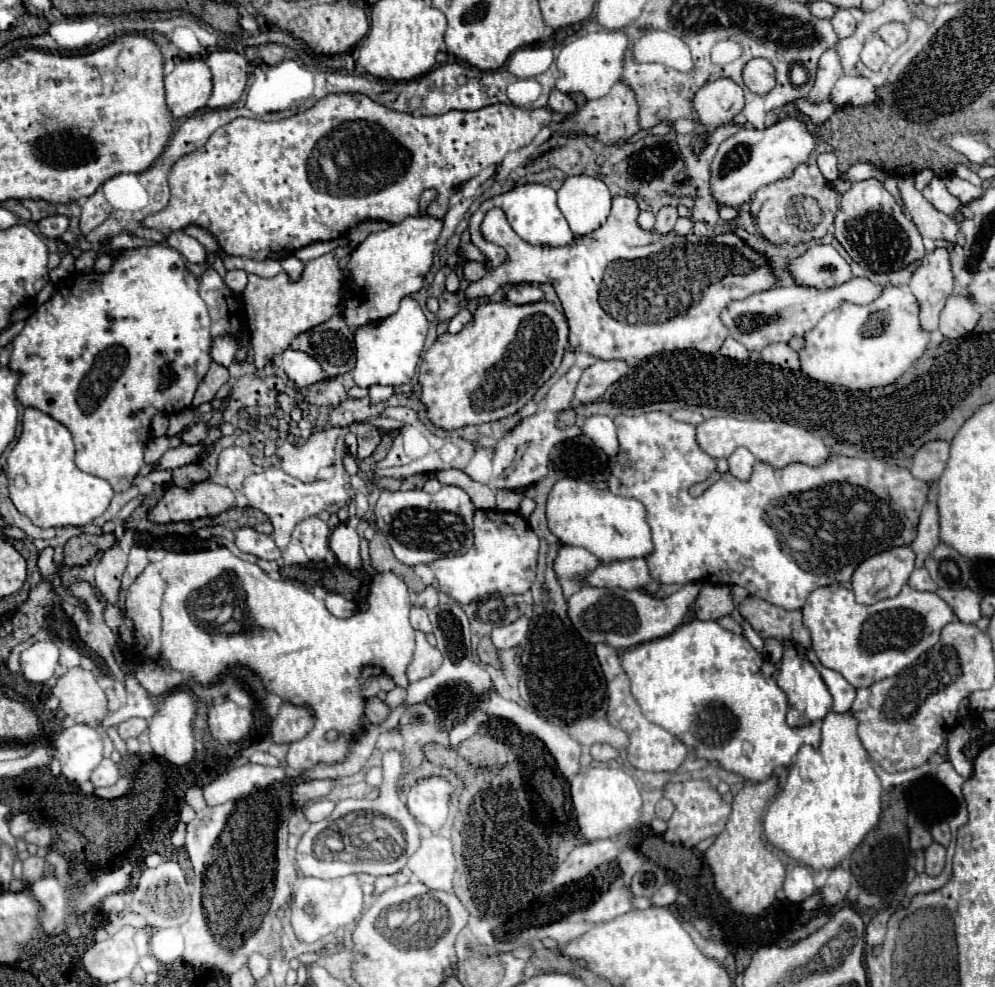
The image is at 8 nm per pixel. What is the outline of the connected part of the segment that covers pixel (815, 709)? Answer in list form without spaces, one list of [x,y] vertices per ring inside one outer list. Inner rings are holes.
[[[785,642],[785,654],[781,660],[777,686],[787,694],[791,708],[799,710],[809,722],[819,722],[831,710],[831,694],[823,684],[815,666],[803,660],[801,652]]]

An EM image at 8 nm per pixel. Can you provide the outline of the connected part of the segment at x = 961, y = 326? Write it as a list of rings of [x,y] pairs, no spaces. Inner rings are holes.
[[[949,296],[939,318],[939,332],[951,340],[961,338],[975,328],[979,316],[977,306],[967,296]]]

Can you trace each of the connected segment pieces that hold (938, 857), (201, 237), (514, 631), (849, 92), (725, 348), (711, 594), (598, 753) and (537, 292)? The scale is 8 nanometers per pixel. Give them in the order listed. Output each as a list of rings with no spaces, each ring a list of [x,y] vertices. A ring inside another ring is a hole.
[[[933,842],[925,850],[925,872],[927,876],[939,876],[945,866],[945,848],[937,842]]]
[[[188,226],[184,229],[185,233],[197,239],[205,248],[207,253],[219,255],[219,245],[213,235],[199,226]]]
[[[523,616],[521,620],[515,620],[513,624],[495,628],[491,632],[491,640],[493,640],[495,648],[497,650],[509,650],[509,648],[519,646],[527,638],[527,626],[529,626],[529,620]]]
[[[841,76],[831,90],[831,102],[837,106],[865,106],[875,100],[875,88],[867,78],[861,76]]]
[[[727,338],[721,346],[721,354],[727,356],[727,358],[733,358],[733,360],[745,360],[747,358],[747,348],[741,342],[737,342],[733,338]]]
[[[705,584],[697,596],[695,602],[695,612],[699,620],[719,620],[727,614],[733,612],[735,602],[733,602],[733,594],[731,594],[731,586],[725,584]]]
[[[593,744],[591,750],[589,750],[589,754],[591,754],[591,758],[597,760],[597,762],[609,762],[609,760],[617,758],[619,752],[617,752],[615,748],[607,746],[607,744]]]
[[[513,284],[507,290],[507,300],[517,306],[535,304],[535,302],[545,300],[545,292],[535,284]]]

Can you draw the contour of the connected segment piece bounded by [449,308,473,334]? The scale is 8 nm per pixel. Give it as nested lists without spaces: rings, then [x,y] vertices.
[[[463,308],[455,318],[451,318],[451,322],[449,322],[449,332],[451,332],[451,334],[457,334],[467,322],[471,322],[471,318],[473,318],[473,314],[471,314],[467,308]]]

